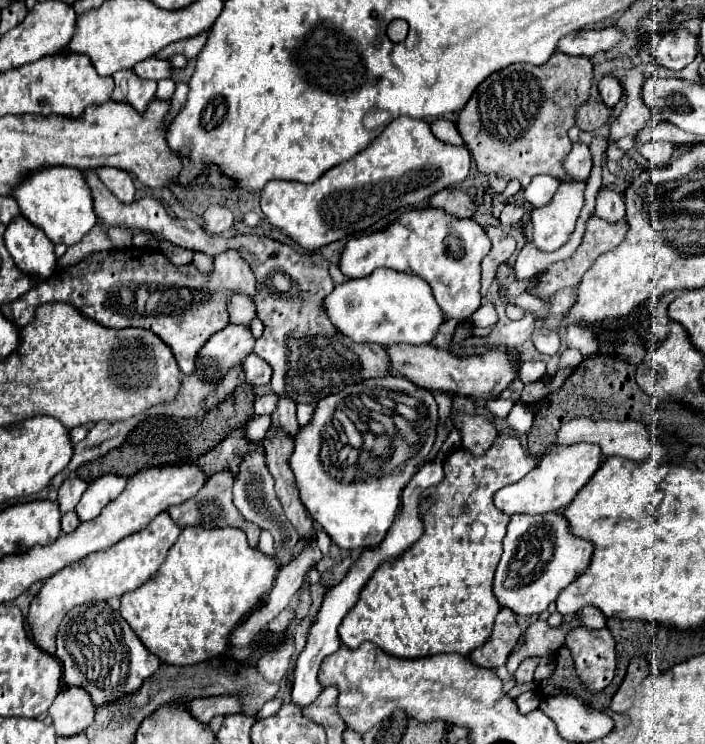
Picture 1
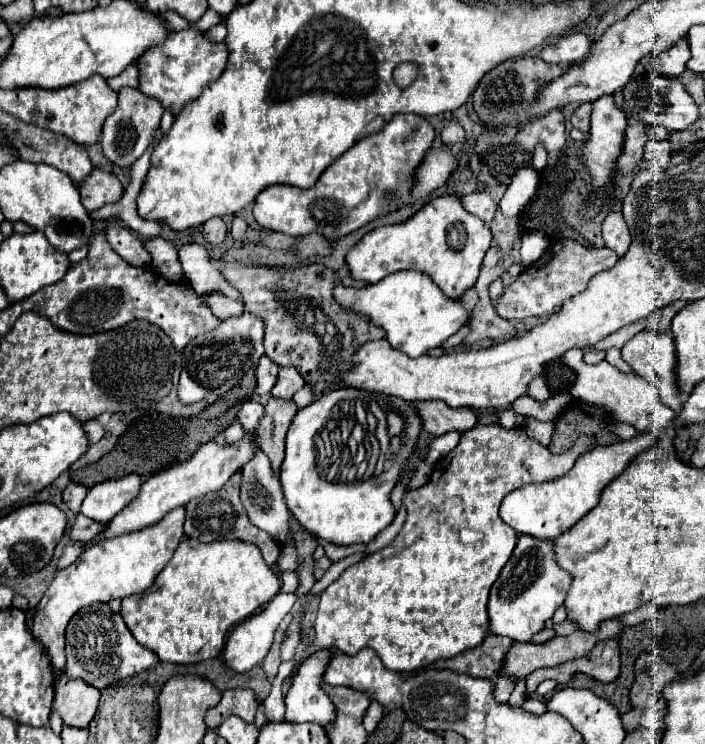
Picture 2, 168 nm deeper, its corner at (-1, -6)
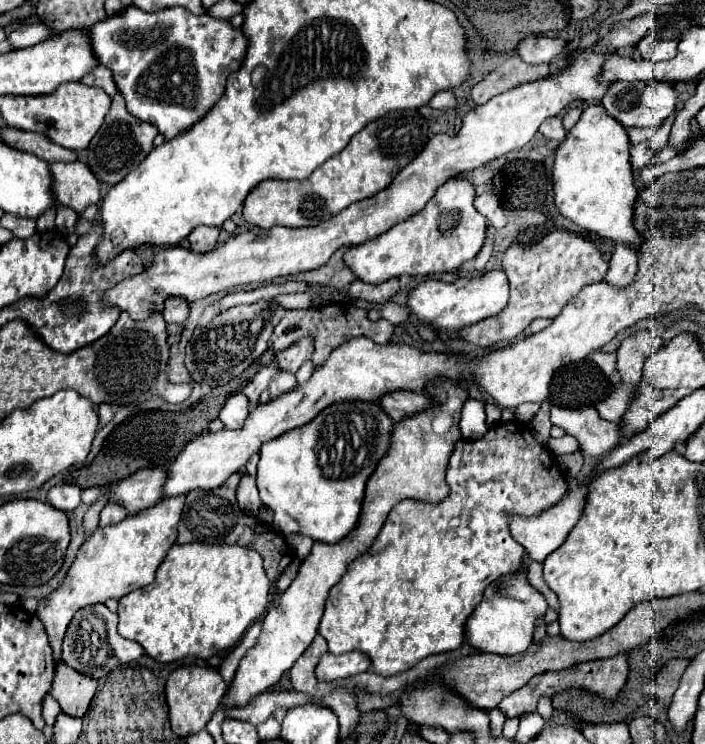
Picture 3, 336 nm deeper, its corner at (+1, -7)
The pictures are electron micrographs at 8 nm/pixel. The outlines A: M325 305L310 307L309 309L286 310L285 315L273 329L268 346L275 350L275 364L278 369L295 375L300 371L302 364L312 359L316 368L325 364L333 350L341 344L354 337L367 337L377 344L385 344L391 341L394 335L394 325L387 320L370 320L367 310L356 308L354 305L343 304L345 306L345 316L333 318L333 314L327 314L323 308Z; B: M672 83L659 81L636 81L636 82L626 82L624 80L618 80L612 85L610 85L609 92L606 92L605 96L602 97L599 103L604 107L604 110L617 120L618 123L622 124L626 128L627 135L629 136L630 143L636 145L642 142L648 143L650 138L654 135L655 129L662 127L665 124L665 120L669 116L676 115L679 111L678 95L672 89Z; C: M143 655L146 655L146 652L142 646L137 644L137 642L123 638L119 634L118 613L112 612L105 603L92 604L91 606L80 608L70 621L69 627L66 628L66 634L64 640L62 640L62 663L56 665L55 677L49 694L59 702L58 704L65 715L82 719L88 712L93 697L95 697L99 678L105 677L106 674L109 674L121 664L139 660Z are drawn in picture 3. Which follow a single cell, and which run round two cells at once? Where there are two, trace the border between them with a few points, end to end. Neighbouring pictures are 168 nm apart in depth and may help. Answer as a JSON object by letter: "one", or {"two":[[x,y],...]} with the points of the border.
{"A":{"two":[[275,356],[302,337],[309,336],[313,344],[312,358]]},"B":{"two":[[626,128],[629,126],[641,126],[654,129]]},"C":{"two":[[62,663],[66,663],[82,674],[98,680]]}}

